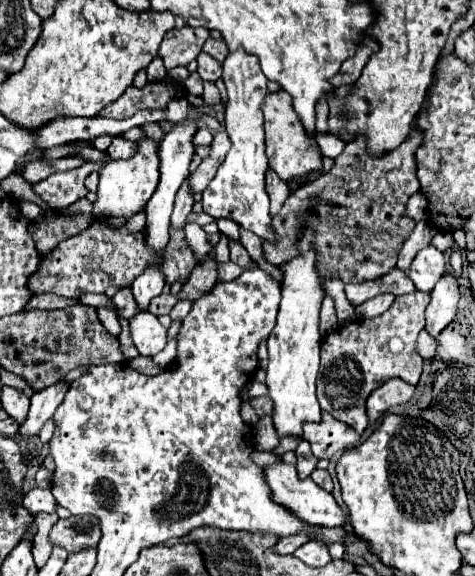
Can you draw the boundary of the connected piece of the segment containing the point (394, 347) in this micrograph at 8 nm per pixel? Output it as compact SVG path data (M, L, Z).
M426 292L402 294L396 296L384 314L372 320L354 320L326 334L320 346L322 360L318 372L318 402L322 410L362 434L368 426L366 398L374 388L382 386L390 378L402 378L416 384L424 362L416 350L416 338L426 324L424 310L428 304L430 294Z

